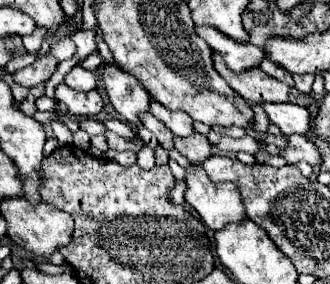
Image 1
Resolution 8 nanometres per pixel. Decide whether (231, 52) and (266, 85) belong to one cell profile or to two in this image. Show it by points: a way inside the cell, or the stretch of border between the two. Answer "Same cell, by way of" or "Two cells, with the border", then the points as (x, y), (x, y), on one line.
Two cells, with the border (213, 51), (219, 52), (228, 68), (234, 72), (245, 72), (250, 68), (259, 67)

